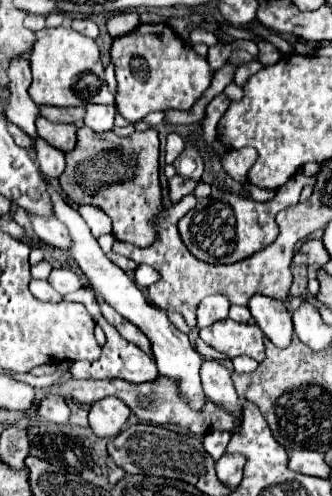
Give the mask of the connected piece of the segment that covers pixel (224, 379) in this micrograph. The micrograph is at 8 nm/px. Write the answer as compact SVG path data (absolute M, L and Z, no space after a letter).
M203 360L201 380L203 380L205 396L209 400L213 400L221 410L227 410L239 422L235 426L235 432L239 432L239 426L241 426L241 404L239 404L239 396L237 396L237 392L233 388L229 370L221 362Z

